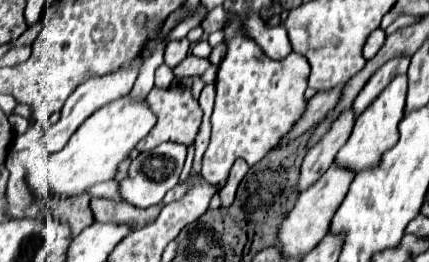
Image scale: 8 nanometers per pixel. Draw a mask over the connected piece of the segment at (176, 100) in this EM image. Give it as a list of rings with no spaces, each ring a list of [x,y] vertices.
[[[155,86],[149,92],[147,102],[149,102],[149,108],[153,110],[153,114],[157,116],[157,124],[153,126],[153,130],[149,132],[149,136],[145,136],[137,144],[139,152],[153,150],[161,142],[177,142],[177,144],[183,144],[183,146],[191,146],[195,142],[199,126],[201,126],[203,112],[201,112],[199,102],[193,98],[193,94],[191,94],[189,88],[157,88]]]

